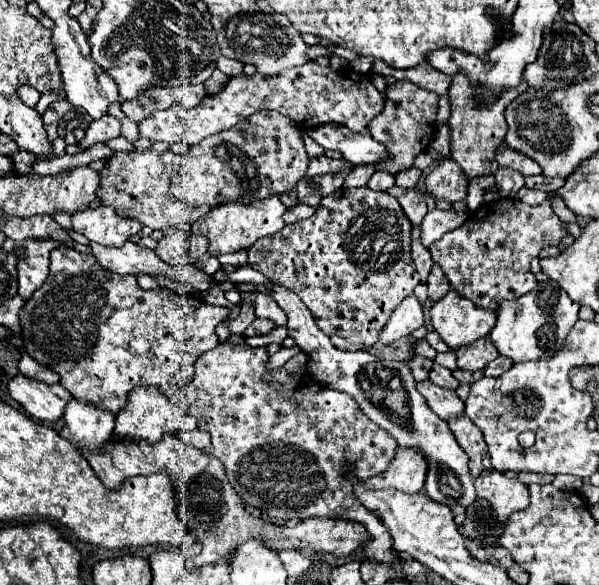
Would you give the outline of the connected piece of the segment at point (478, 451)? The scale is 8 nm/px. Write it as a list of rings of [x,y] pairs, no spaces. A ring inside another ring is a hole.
[[[462,416],[462,418],[450,420],[448,426],[454,432],[454,436],[456,436],[458,444],[462,446],[462,450],[470,456],[470,474],[472,474],[472,478],[478,478],[484,470],[492,470],[486,442],[482,438],[482,432],[474,426],[474,422],[468,416]]]

